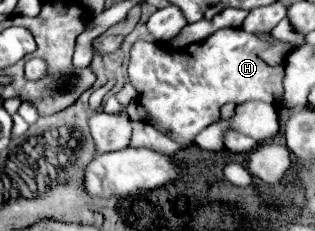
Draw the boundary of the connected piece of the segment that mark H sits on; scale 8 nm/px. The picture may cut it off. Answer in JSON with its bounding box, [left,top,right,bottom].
[128,28,284,146]

